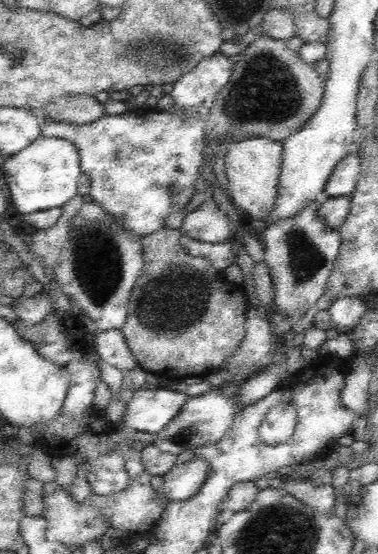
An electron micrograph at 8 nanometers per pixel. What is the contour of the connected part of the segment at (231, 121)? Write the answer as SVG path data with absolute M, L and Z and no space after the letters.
M263 34L252 43L244 45L241 54L242 58L235 63L230 80L217 92L214 104L211 106L204 127L206 139L208 142L214 142L230 138L226 144L234 136L238 140L262 137L283 142L304 128L304 124L318 112L324 98L326 77L316 73L313 65L303 62L298 51L290 51L283 40L276 40Z

